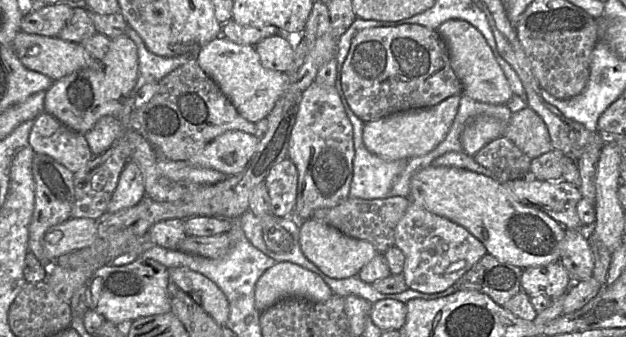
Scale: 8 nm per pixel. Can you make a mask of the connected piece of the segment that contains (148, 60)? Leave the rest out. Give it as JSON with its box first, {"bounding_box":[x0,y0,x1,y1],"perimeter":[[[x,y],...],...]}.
{"bounding_box":[126,25,197,89],"perimeter":[[[129,25],[126,35],[136,44],[138,53],[137,89],[146,83],[159,82],[176,68],[191,59],[197,60],[197,55],[182,55],[163,57],[152,53],[144,44],[141,37]]]}

